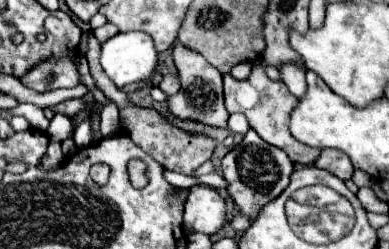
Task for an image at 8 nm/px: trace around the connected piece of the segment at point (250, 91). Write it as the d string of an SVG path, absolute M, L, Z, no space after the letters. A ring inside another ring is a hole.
M255 64L247 80L235 80L231 74L223 76L225 82L225 108L229 114L241 112L247 116L249 126L271 146L281 148L295 164L313 164L319 158L319 150L301 144L289 132L289 112L297 106L297 98L287 90L283 82L275 82L267 78L265 64Z

